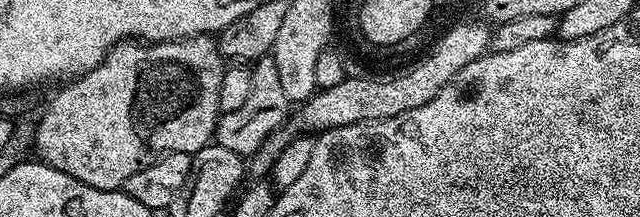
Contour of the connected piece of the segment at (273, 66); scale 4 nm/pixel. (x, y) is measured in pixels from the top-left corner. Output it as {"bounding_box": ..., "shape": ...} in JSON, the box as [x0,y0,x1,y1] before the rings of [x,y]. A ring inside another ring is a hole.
{"bounding_box":[214,55,290,159],"shape":[[[271,55],[261,57],[251,66],[252,90],[246,103],[238,107],[238,111],[230,111],[223,114],[216,123],[214,134],[215,144],[227,147],[234,151],[234,155],[245,159],[256,156],[258,147],[276,130],[281,128],[289,120],[290,102],[286,91],[282,91],[282,83],[278,79],[278,63],[274,63]]]}

